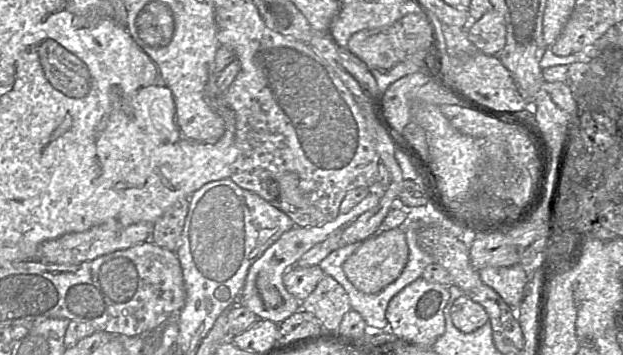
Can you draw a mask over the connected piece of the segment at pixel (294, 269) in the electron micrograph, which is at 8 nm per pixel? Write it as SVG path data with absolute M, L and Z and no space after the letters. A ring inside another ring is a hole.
M319 265L292 266L286 268L283 284L290 294L302 302L314 290L324 275L325 273Z

